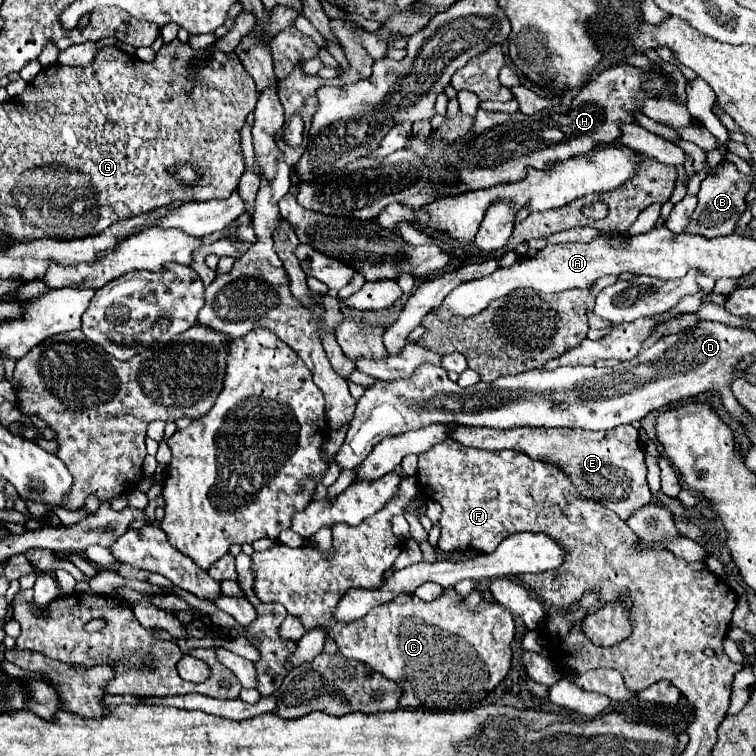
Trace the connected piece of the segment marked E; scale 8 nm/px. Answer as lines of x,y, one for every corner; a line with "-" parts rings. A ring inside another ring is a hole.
453,423
449,425
449,437
465,447
477,449
513,449
529,455
531,459
547,461
557,465
569,475
571,483
579,493
597,503
609,507
623,521
639,507
651,501
651,491
647,485
647,465
643,445
639,441
637,429
633,425
619,425
609,431
585,431
569,427
521,427
521,429
489,429
489,427
469,427

